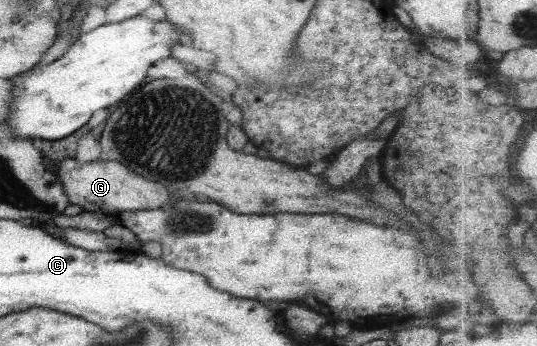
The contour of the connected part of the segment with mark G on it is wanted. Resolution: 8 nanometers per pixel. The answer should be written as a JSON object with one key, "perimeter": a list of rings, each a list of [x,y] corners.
{"perimeter":[[[72,157],[60,161],[58,173],[61,186],[69,205],[78,205],[82,211],[100,212],[110,216],[119,211],[162,209],[170,203],[170,193],[162,185],[154,185],[137,173],[126,169],[116,161],[96,159],[84,165],[78,165]]]}

